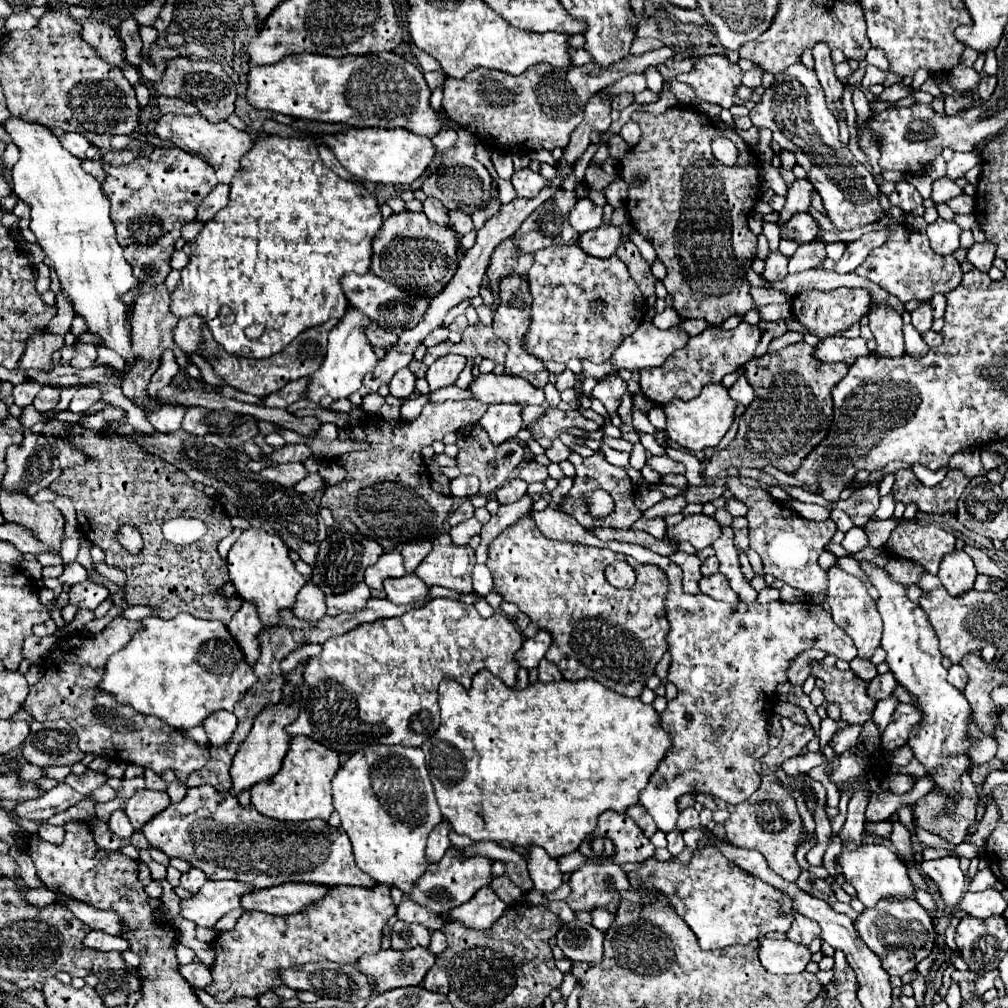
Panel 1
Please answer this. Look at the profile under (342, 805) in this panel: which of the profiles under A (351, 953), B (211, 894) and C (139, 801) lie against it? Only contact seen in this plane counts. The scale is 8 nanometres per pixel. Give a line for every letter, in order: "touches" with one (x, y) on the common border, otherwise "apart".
A: touches (384, 884)
B: apart
C: apart

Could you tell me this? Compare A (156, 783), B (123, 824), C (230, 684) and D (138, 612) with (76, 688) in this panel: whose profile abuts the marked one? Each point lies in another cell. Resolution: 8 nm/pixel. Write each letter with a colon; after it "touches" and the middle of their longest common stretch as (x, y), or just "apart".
A: touches (153, 771)
B: apart
C: touches (127, 704)
D: touches (131, 619)

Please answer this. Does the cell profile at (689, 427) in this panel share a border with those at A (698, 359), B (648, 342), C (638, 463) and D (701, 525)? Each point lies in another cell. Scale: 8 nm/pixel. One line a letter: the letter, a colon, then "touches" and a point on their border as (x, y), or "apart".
A: touches (695, 396)
B: apart
C: apart
D: apart

